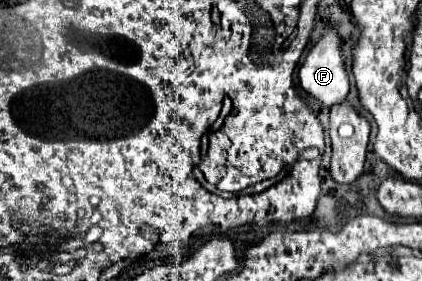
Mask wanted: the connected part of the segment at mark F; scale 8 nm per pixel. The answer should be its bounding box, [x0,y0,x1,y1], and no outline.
[298,28,350,110]

